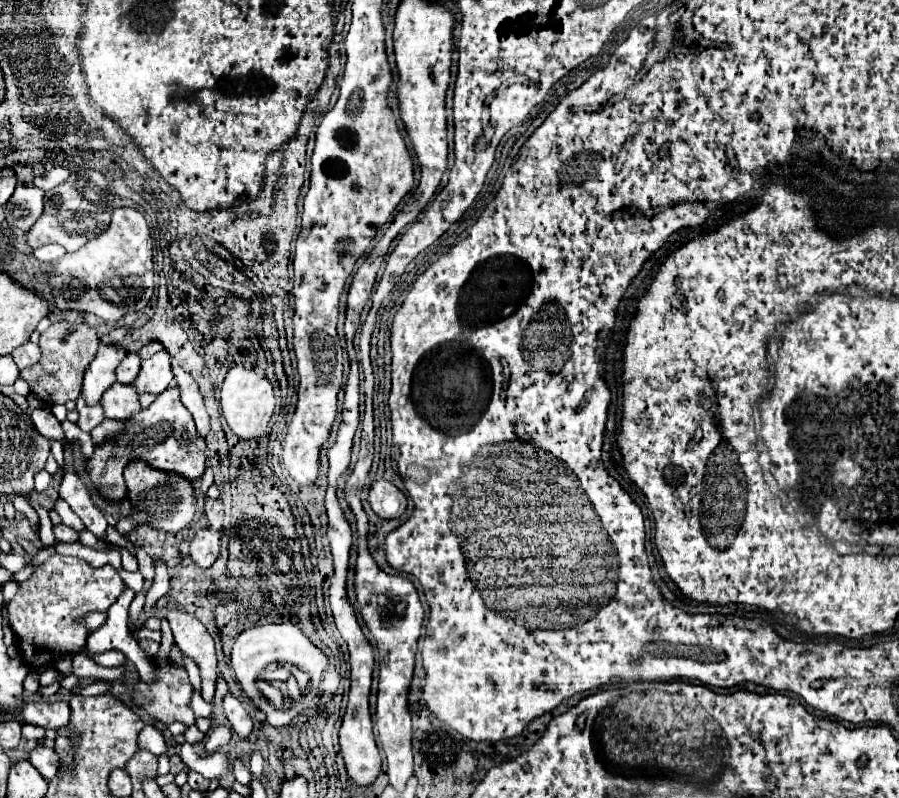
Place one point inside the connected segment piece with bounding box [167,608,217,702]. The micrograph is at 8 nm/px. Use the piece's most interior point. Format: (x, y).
(190, 635)

